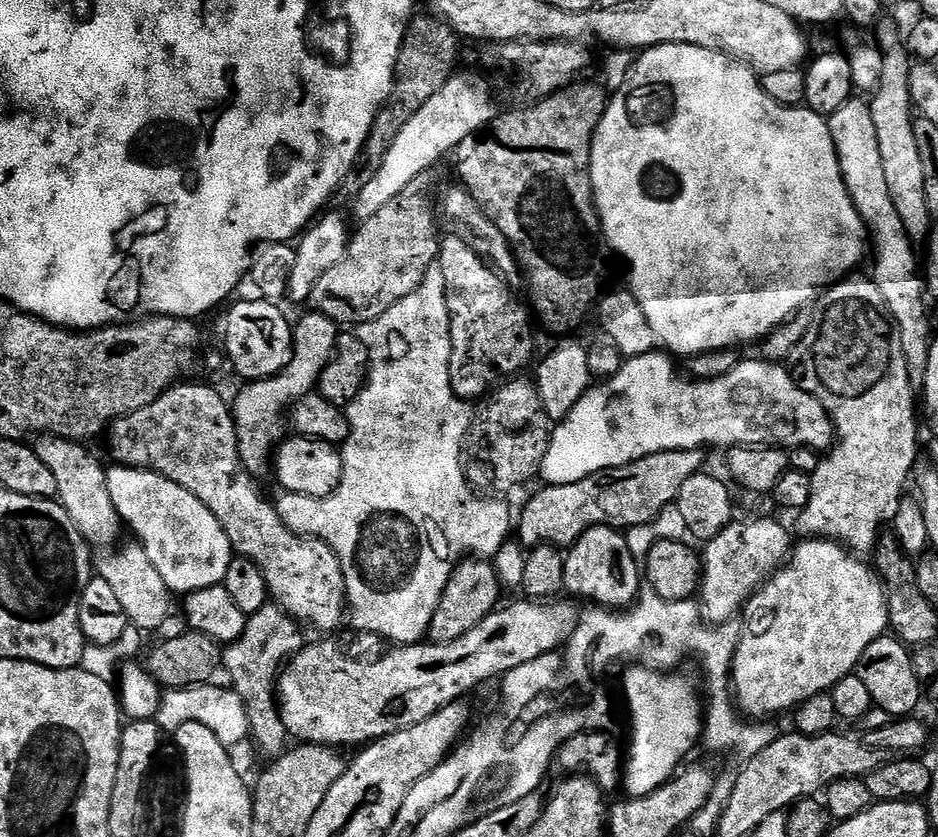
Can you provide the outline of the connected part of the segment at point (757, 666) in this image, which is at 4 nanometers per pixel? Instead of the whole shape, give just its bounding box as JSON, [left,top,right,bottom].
[730,538,889,718]

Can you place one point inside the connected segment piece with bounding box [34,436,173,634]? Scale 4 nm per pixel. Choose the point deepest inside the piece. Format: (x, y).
(82, 490)

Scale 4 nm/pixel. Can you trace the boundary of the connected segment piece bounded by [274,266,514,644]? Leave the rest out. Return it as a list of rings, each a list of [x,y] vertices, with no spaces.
[[[434,266],[429,270],[429,272],[424,276],[423,282],[418,286],[418,290],[414,290],[406,298],[402,298],[394,306],[390,306],[390,310],[386,310],[386,314],[382,314],[378,318],[374,318],[369,322],[369,324],[361,324],[358,328],[358,335],[362,343],[368,348],[368,375],[366,377],[366,383],[363,388],[360,389],[360,393],[352,399],[351,404],[347,405],[346,415],[348,417],[348,438],[344,441],[342,445],[342,451],[340,452],[340,457],[344,463],[344,469],[342,470],[342,478],[340,479],[340,484],[336,489],[331,492],[328,496],[294,496],[291,494],[281,495],[280,501],[275,501],[274,507],[276,513],[280,515],[280,521],[290,529],[291,532],[296,533],[298,536],[303,536],[305,538],[315,538],[317,540],[323,540],[325,544],[328,544],[332,548],[336,558],[341,566],[341,572],[344,575],[344,591],[346,593],[346,608],[350,613],[350,620],[352,616],[351,627],[357,632],[372,632],[376,636],[383,636],[385,640],[394,643],[394,644],[415,644],[418,641],[421,641],[425,634],[428,631],[428,626],[430,624],[430,618],[434,616],[434,610],[438,606],[438,602],[442,598],[442,594],[446,590],[446,582],[450,582],[452,577],[453,567],[460,563],[461,559],[467,557],[471,554],[476,558],[495,558],[498,554],[498,550],[502,545],[509,539],[508,531],[513,531],[514,528],[514,512],[511,512],[506,505],[503,504],[503,499],[500,498],[488,498],[492,500],[479,500],[477,493],[474,491],[471,484],[464,476],[464,466],[462,463],[462,445],[464,443],[464,435],[468,429],[468,421],[470,419],[470,408],[465,401],[461,400],[454,394],[454,390],[451,389],[450,374],[448,373],[448,356],[451,354],[451,330],[454,327],[453,321],[448,321],[448,312],[450,312],[450,305],[446,302],[444,297],[444,279],[440,273],[439,267]]]

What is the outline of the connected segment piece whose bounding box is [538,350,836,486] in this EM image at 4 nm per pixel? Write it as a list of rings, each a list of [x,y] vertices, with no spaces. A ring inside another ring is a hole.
[[[653,350],[625,359],[616,374],[589,387],[588,393],[574,406],[574,410],[570,410],[570,414],[566,414],[551,429],[548,448],[540,463],[539,479],[544,479],[545,485],[566,486],[570,482],[605,472],[608,468],[638,462],[638,458],[646,458],[650,454],[678,450],[810,448],[817,454],[824,454],[831,449],[836,439],[832,419],[824,411],[822,402],[802,390],[793,380],[787,367],[768,363],[761,358],[741,359],[730,371],[713,380],[683,380],[675,362],[671,355]]]

